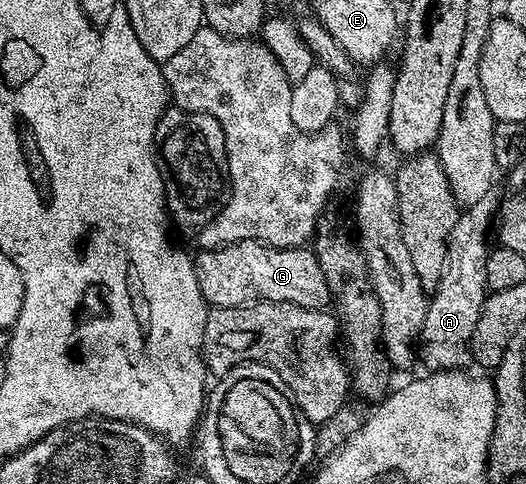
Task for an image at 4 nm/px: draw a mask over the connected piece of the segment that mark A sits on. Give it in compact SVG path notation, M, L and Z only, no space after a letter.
M487 194L482 196L482 200L478 200L478 204L463 207L460 219L456 221L454 228L450 228L444 271L436 289L431 291L426 320L418 339L419 361L424 361L429 366L429 371L464 370L472 362L474 328L484 307L484 299L489 293L486 284L486 260L490 249L488 234L490 238L494 219L502 205L502 198L498 194Z

